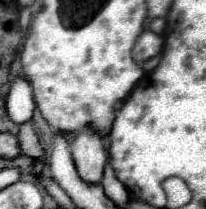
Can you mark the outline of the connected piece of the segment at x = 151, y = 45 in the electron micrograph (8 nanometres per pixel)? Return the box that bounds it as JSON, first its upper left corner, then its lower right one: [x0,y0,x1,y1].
[133,29,163,63]

